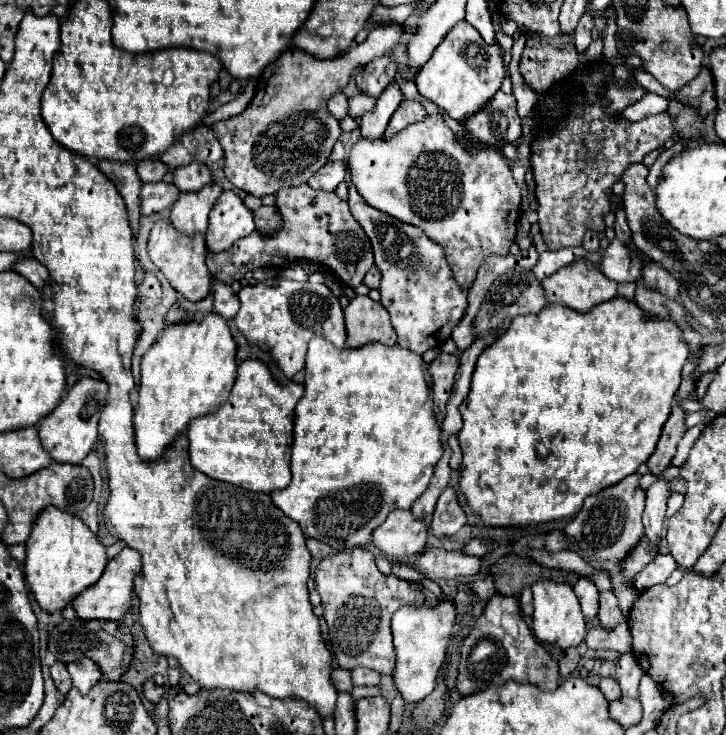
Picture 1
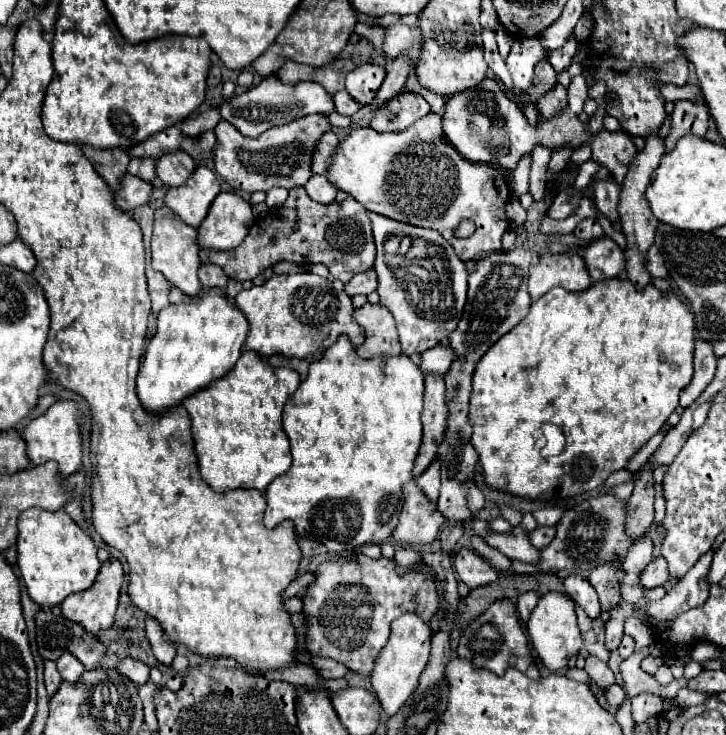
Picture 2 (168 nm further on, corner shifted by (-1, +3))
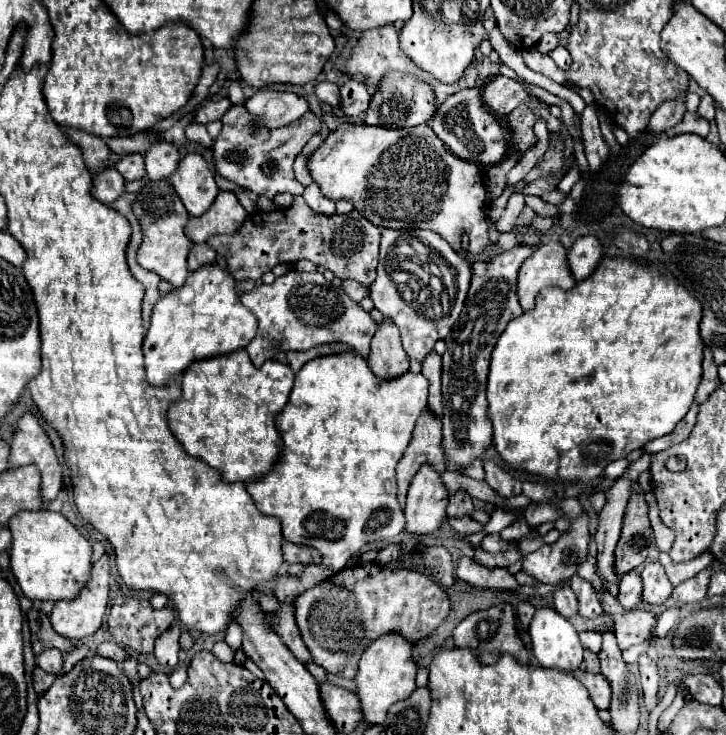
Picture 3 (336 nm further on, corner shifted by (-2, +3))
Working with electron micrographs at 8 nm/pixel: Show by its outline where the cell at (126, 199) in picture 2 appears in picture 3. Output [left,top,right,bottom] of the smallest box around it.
[93,167,125,205]

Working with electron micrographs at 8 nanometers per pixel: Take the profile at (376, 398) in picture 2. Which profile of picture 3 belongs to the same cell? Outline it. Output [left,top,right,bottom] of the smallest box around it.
[247,351,429,569]

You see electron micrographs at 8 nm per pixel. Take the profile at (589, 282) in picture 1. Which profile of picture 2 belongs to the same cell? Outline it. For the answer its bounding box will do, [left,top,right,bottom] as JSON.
[528,253,590,301]

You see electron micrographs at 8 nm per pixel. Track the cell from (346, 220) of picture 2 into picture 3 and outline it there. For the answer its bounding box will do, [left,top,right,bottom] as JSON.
[207,195,379,285]

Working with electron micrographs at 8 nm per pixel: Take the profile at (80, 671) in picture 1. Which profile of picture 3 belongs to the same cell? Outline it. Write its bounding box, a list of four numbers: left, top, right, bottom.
[37,649,65,675]

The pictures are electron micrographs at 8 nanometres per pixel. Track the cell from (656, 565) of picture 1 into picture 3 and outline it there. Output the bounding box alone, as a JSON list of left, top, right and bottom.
[641,561,673,605]

